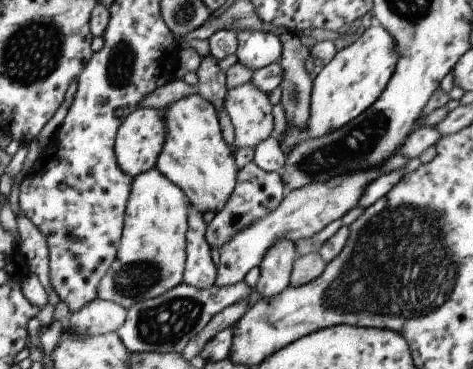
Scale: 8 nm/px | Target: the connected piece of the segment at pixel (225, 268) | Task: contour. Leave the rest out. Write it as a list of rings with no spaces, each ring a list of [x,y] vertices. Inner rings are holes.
[[[381,165],[367,167],[346,175],[334,176],[329,180],[289,191],[273,212],[265,215],[262,219],[253,221],[247,228],[240,230],[219,248],[219,265],[216,267],[214,285],[228,287],[243,281],[243,276],[253,266],[258,266],[265,251],[276,240],[289,239],[295,242],[301,238],[309,238],[327,226],[329,222],[341,218],[349,209],[358,204],[364,188],[379,175],[383,175]]]

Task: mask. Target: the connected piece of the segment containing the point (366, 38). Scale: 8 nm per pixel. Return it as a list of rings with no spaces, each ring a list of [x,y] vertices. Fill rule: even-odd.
[[[377,23],[371,24],[348,46],[344,45],[319,69],[312,80],[306,130],[307,138],[319,138],[338,130],[369,108],[391,78],[398,52],[391,35]]]

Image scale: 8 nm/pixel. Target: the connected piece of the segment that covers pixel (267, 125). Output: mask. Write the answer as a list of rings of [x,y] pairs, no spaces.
[[[250,83],[226,91],[223,110],[234,128],[233,143],[236,148],[255,148],[268,139],[273,128],[272,104],[268,95]]]

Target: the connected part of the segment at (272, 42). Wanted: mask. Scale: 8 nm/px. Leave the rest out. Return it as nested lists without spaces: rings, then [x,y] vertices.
[[[236,31],[236,62],[257,70],[277,63],[282,49],[280,40],[263,31]]]

